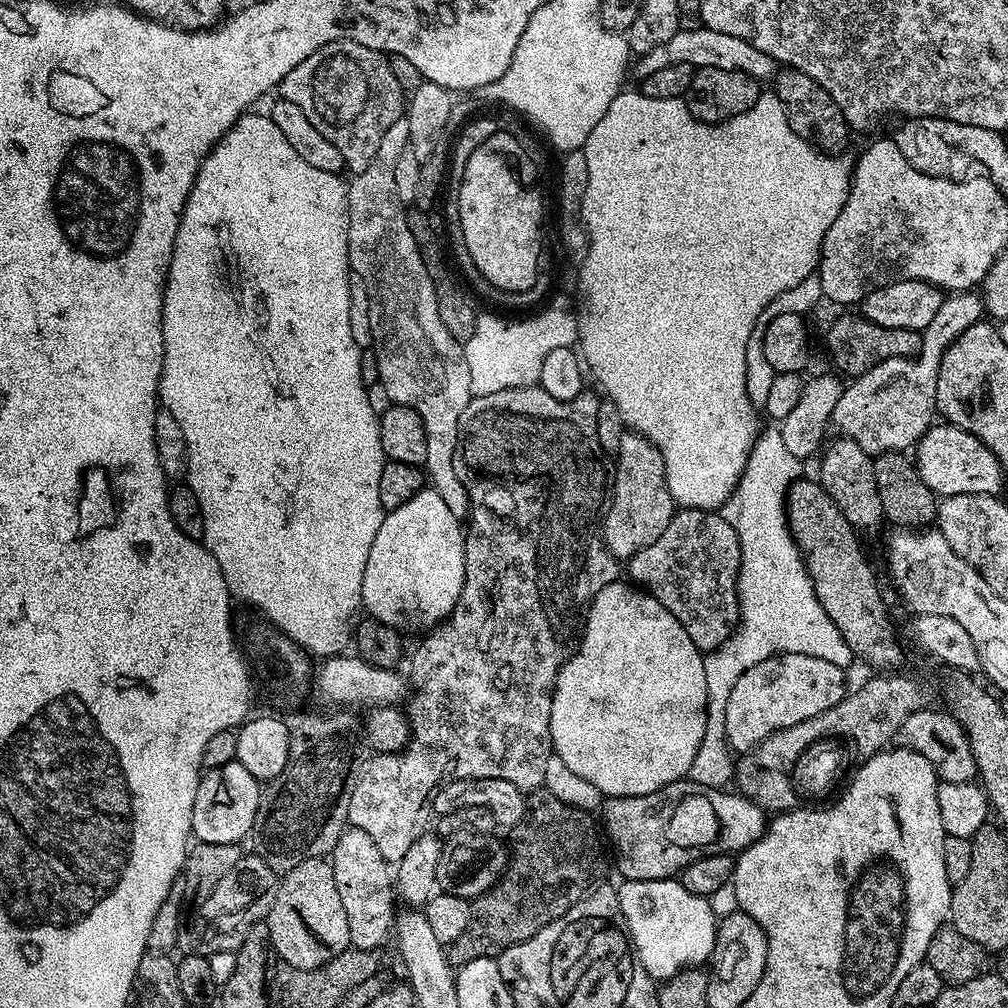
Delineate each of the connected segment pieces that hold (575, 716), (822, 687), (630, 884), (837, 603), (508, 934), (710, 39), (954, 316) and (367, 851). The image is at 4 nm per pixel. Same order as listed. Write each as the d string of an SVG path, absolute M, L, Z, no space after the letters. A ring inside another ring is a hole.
M613 582L607 584L588 606L586 619L582 625L582 635L579 645L572 657L560 668L556 676L556 688L552 692L552 705L550 706L550 734L552 735L552 751L574 774L586 778L598 786L601 797L609 796L641 796L654 794L654 790L662 790L662 786L670 786L670 782L685 779L690 770L690 762L694 762L694 754L702 742L702 734L706 730L708 717L708 699L706 698L706 666L704 665L705 653L686 634L682 622L662 606L650 593L633 586L631 583Z
M785 652L750 666L734 682L730 698L726 702L726 734L729 749L743 754L761 744L771 732L794 726L822 710L830 710L846 694L845 669L826 662L826 658L814 658Z
M676 878L624 880L621 885L616 893L628 939L636 959L653 981L666 981L687 968L704 966L711 961L718 918L712 912L708 897L690 894Z
M815 479L793 480L788 488L786 511L788 529L798 546L808 576L822 602L822 610L830 614L830 622L838 626L842 638L850 646L853 657L865 660L872 670L900 670L904 664L904 652L896 637L896 628L888 617L884 596L876 585L876 576L860 553L857 529L838 510L834 498L826 494Z
M542 786L533 789L525 797L524 816L514 826L513 832L514 840L510 843L509 861L504 875L490 891L471 901L469 925L466 926L465 933L462 938L456 939L447 947L448 963L453 969L460 968L467 962L474 962L477 958L495 959L510 946L532 938L550 922L566 914L570 906L576 905L583 896L597 887L605 879L604 871L610 868L609 861L608 864L604 861L605 845L593 815L559 801Z
M703 26L696 28L681 27L679 32L662 46L643 53L640 60L635 61L634 72L643 78L646 74L654 74L654 70L662 70L662 66L670 66L678 62L686 62L694 70L697 68L713 68L714 70L738 70L747 76L753 76L757 82L771 81L778 72L775 60L769 58L765 52L758 50L758 46L750 46L742 38L734 38L734 34L721 34L719 30L710 30Z
M969 290L949 295L942 306L938 306L934 322L924 328L919 353L911 358L886 358L886 362L878 362L878 366L855 377L845 387L842 398L838 398L838 406L834 406L831 427L837 428L841 437L858 442L858 446L862 446L862 450L866 450L873 458L884 452L911 449L937 419L938 370L944 351L969 326L981 323L984 315L984 301L979 291Z
M348 826L332 847L330 853L332 869L334 870L334 883L338 885L338 894L342 898L342 906L346 909L346 922L350 926L350 945L361 948L367 952L379 949L379 944L387 938L394 928L394 915L392 916L392 896L394 892L394 876L390 871L389 861L382 858L382 850L374 846L374 838L366 834L366 830Z

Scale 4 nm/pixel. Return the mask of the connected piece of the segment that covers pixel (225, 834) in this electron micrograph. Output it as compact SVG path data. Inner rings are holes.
M237 760L226 766L207 769L200 777L200 785L194 794L192 811L192 835L199 843L226 842L240 844L251 833L252 823L260 805L261 781L246 770Z

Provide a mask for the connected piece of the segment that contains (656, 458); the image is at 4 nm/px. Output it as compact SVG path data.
M625 431L615 455L612 491L601 521L601 536L609 555L629 560L666 530L676 513L676 505L665 482L661 452L643 435Z

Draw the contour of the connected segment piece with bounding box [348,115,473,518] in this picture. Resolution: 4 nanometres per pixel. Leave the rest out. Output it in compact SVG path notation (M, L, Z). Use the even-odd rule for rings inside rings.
M403 115L398 118L398 122L394 122L394 126L390 126L390 130L386 130L386 134L382 137L382 143L378 146L378 151L374 154L374 159L370 162L370 166L366 166L366 170L355 173L351 177L352 180L348 184L348 267L355 275L361 276L366 282L366 294L370 298L370 326L372 327L370 347L377 354L380 382L383 386L386 386L387 393L390 394L393 404L410 406L410 410L414 410L418 414L418 418L422 418L422 426L426 430L426 458L422 468L426 473L427 479L430 481L431 491L440 495L442 502L446 502L446 506L450 506L450 514L464 518L468 514L468 495L466 494L466 486L462 486L462 482L458 482L458 474L454 470L454 450L458 446L458 434L460 433L458 422L462 418L462 410L466 410L466 406L472 401L473 397L470 367L464 360L464 344L456 340L454 334L450 334L450 330L446 330L446 322L442 322L442 314L438 314L438 298L434 290L434 282L426 270L424 255L420 253L418 242L408 225L406 205L398 198L398 186L394 183L394 170L398 163L398 157L401 156L402 150L406 150L409 147L409 138L410 122L407 115Z

